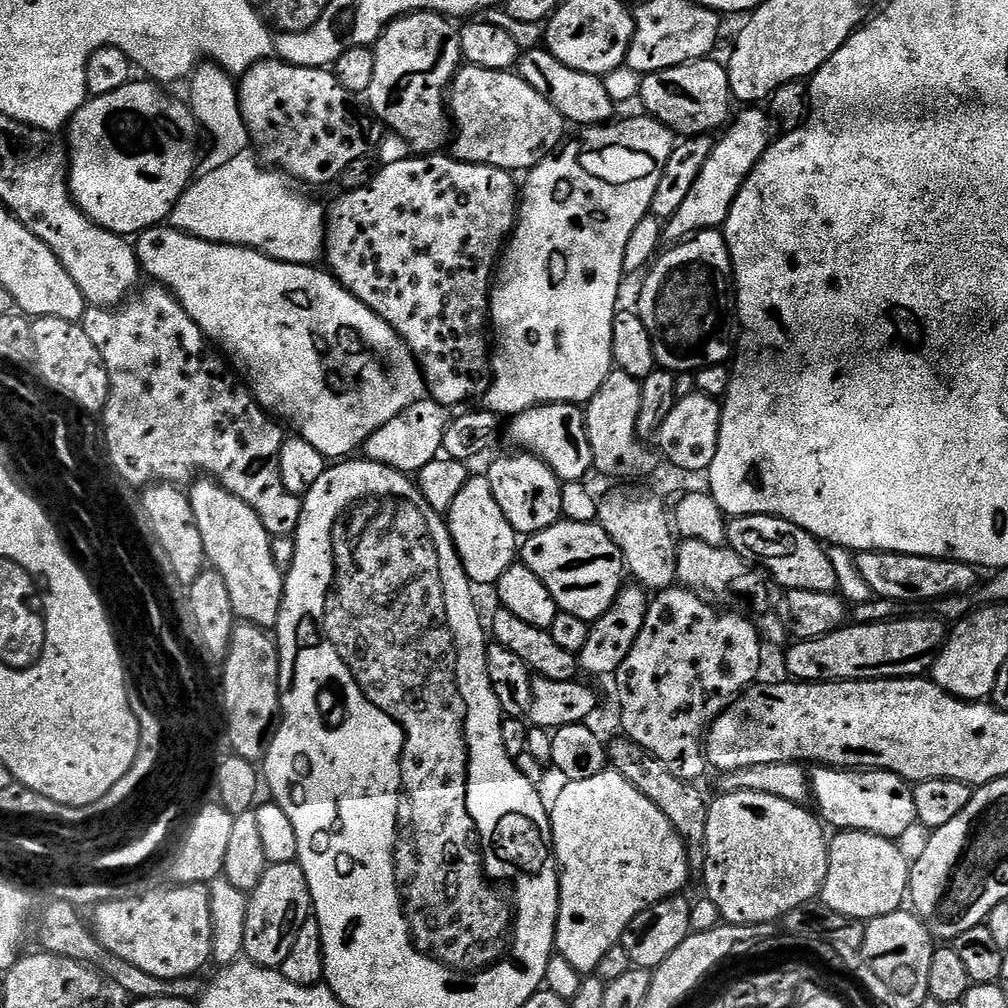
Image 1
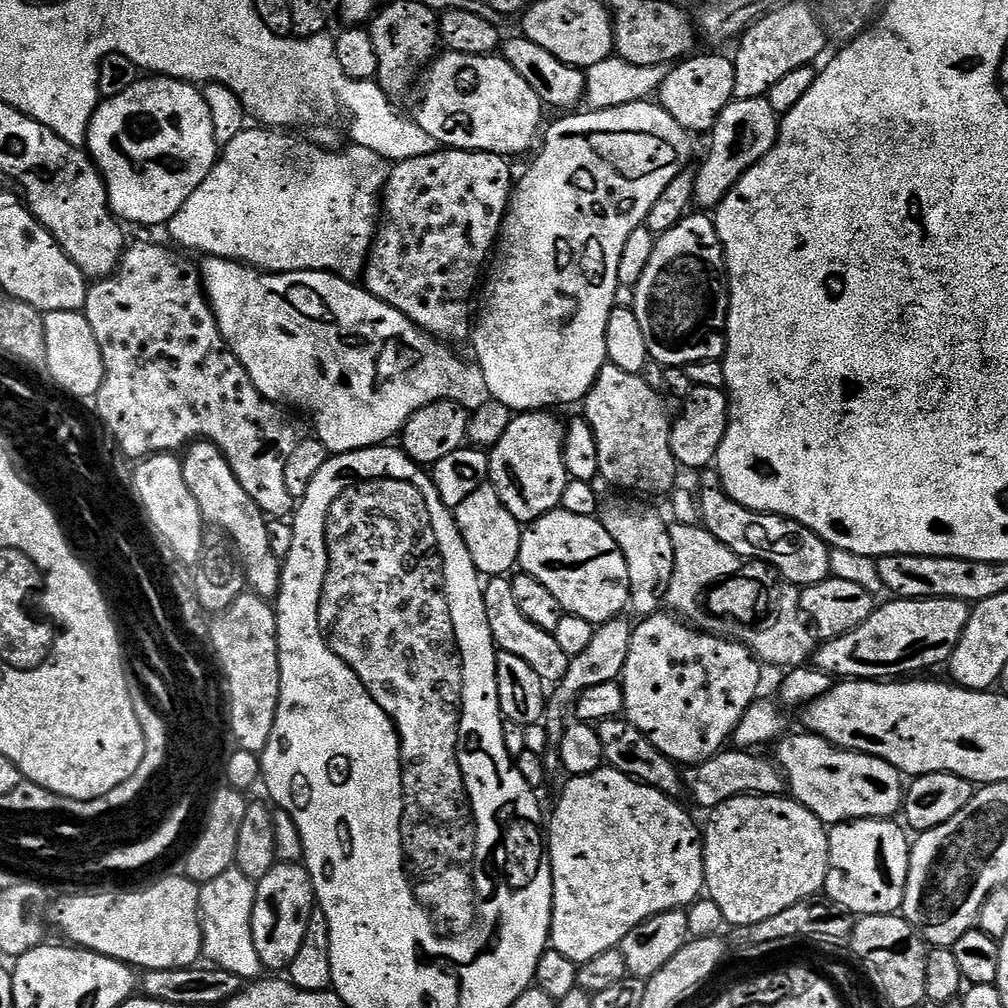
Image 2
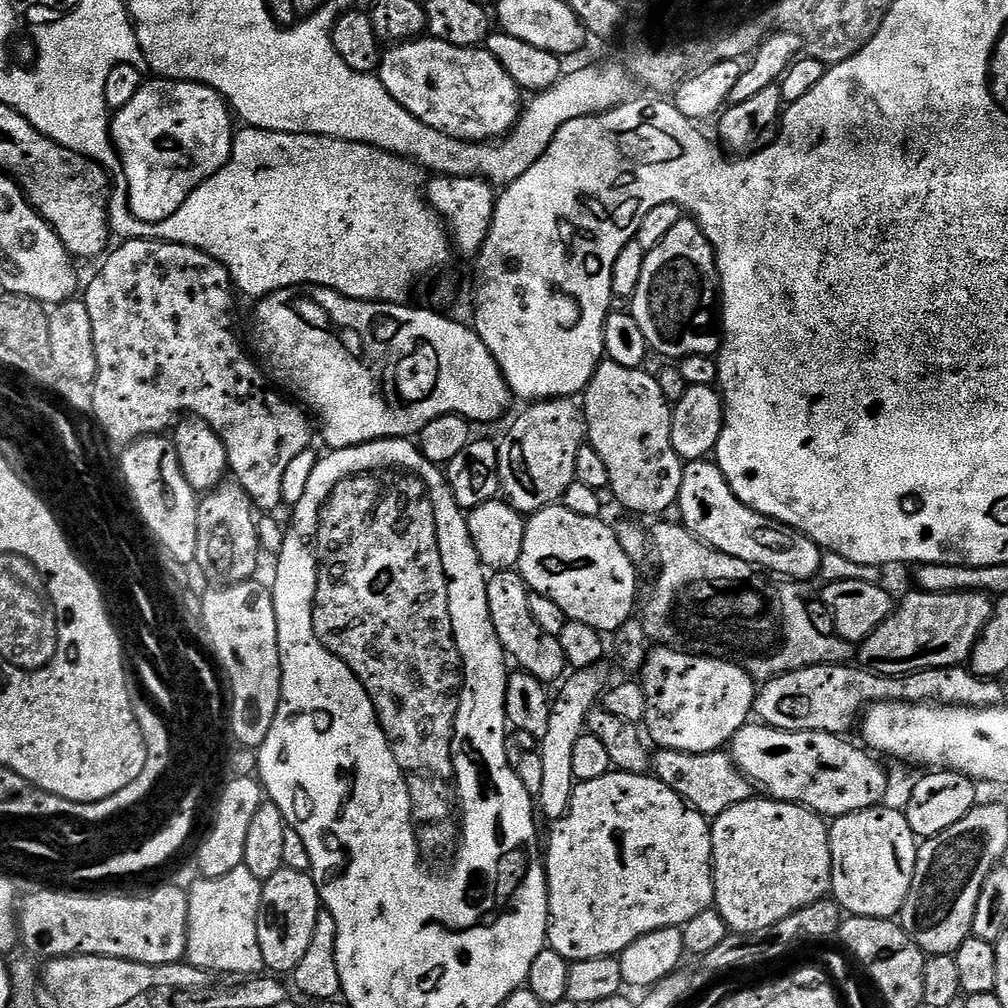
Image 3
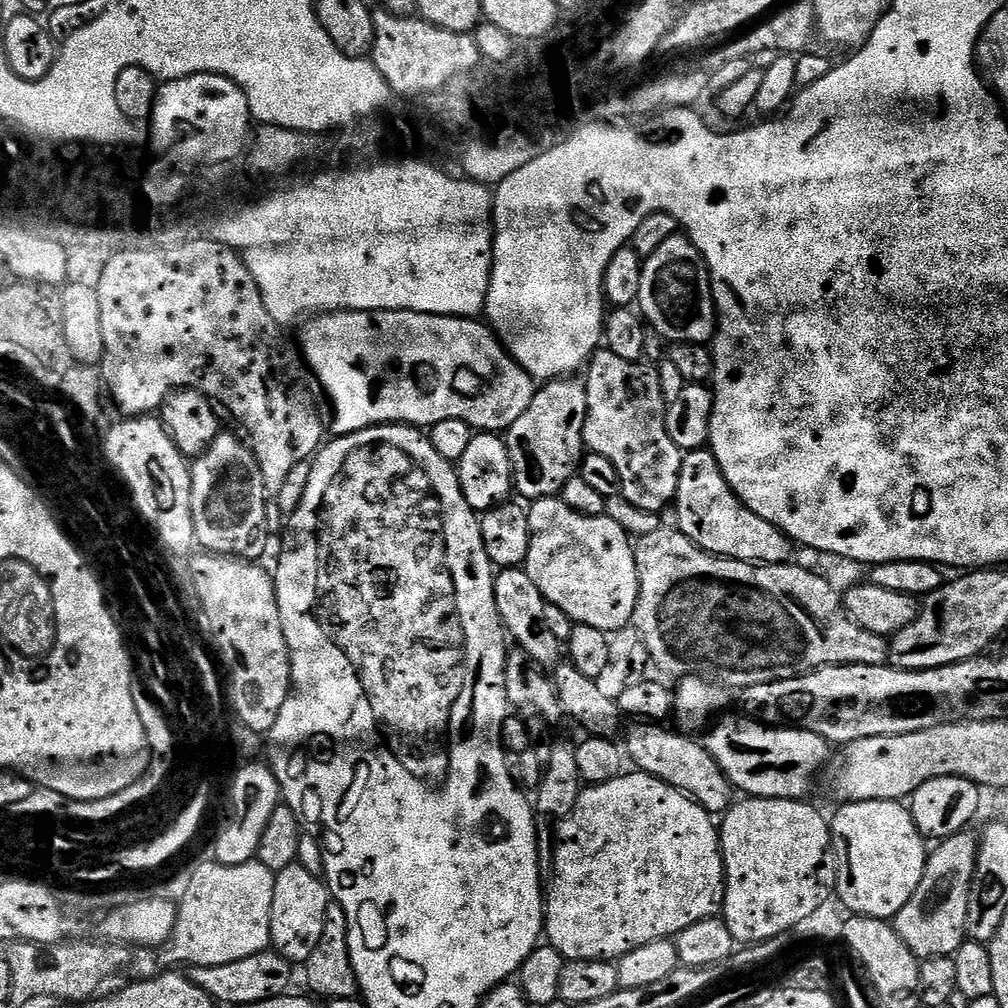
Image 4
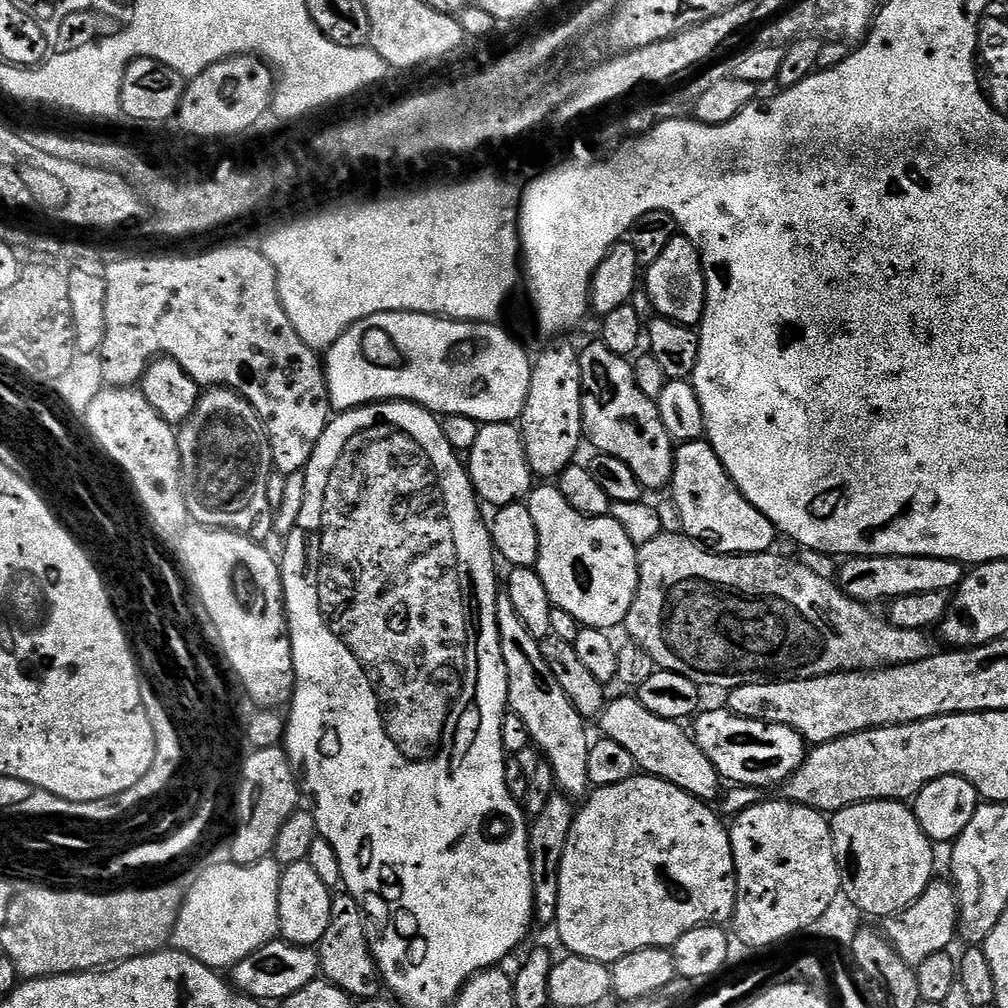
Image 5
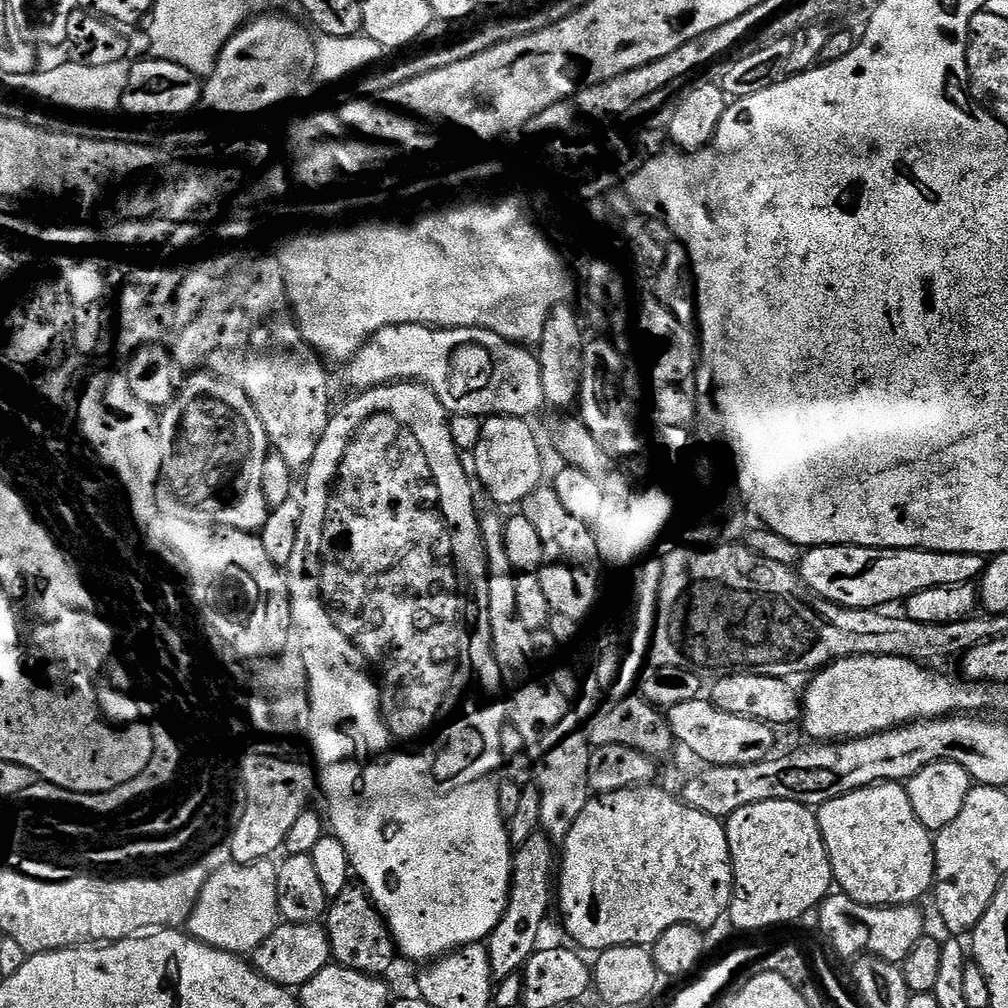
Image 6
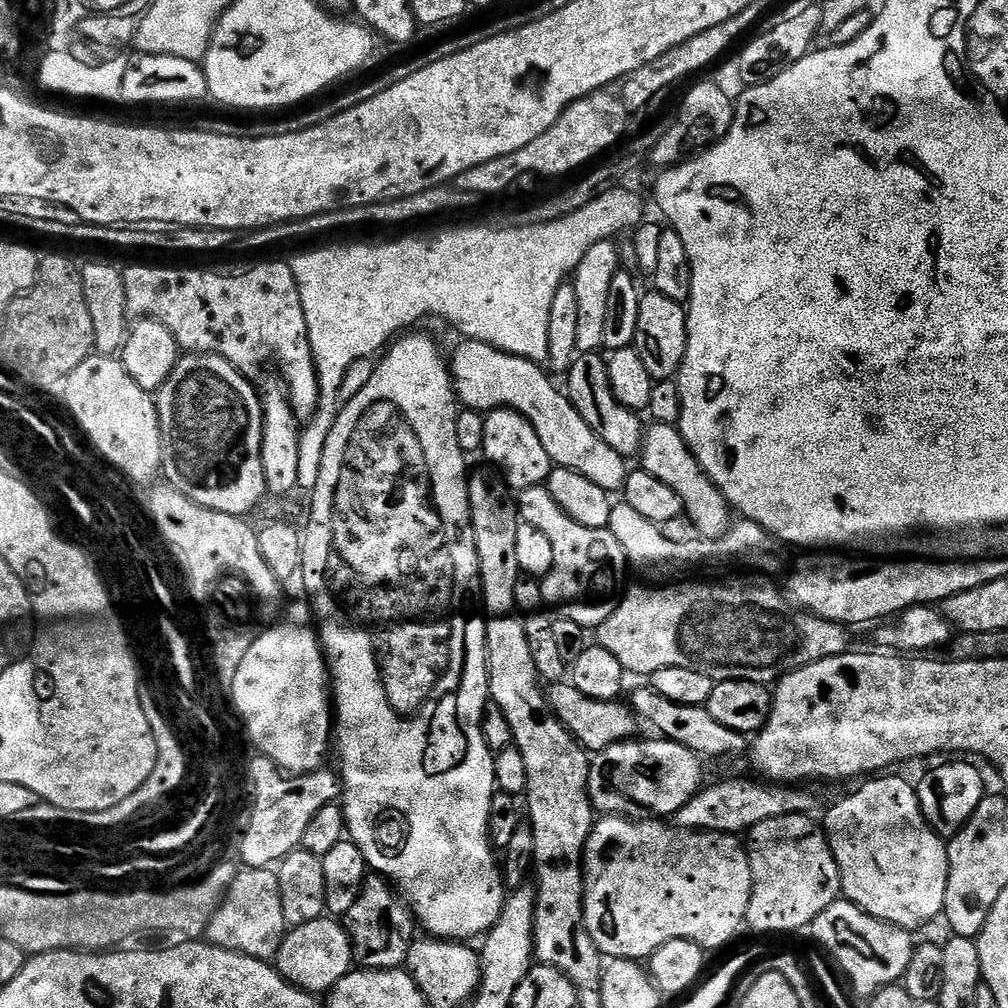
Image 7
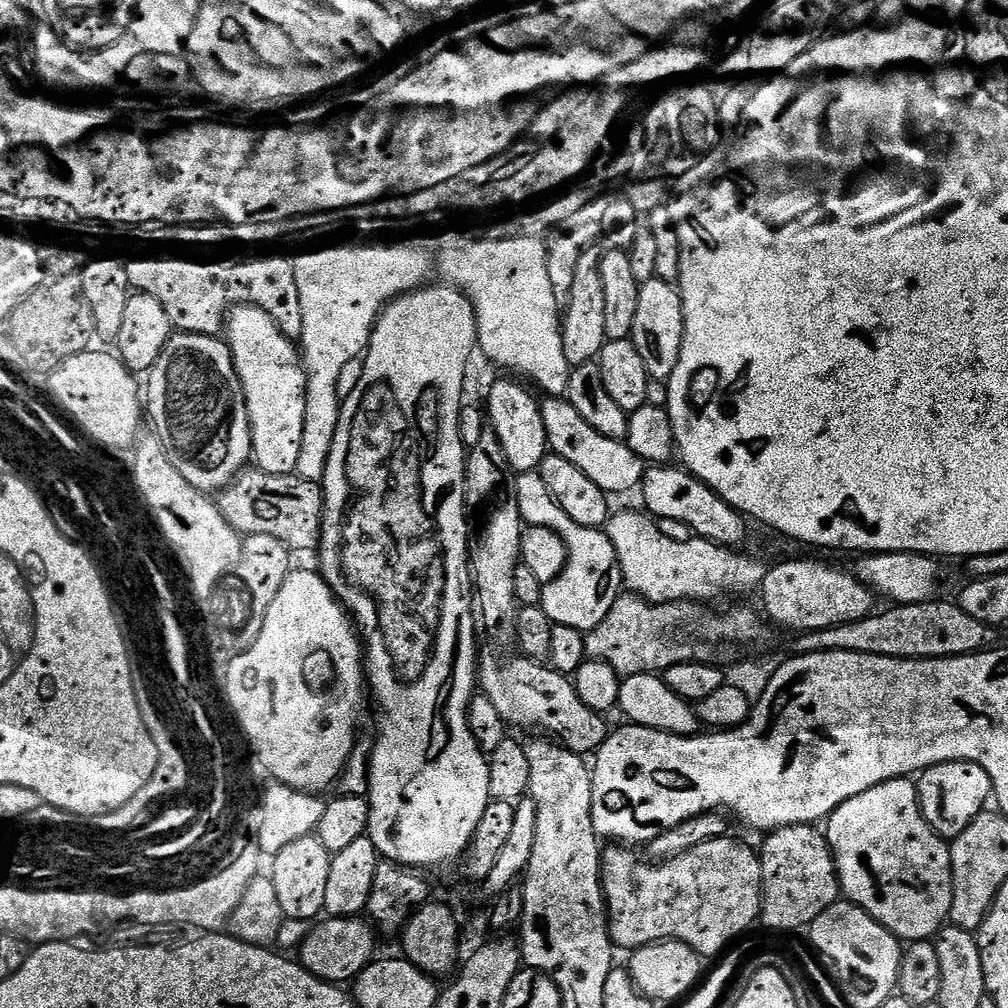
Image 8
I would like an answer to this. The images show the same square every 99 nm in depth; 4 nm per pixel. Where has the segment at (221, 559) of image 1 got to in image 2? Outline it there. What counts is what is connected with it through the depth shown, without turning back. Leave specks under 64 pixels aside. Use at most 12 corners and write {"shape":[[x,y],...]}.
{"shape":[[209,440],[187,445],[186,486],[230,541],[257,596],[280,590],[269,521]]}

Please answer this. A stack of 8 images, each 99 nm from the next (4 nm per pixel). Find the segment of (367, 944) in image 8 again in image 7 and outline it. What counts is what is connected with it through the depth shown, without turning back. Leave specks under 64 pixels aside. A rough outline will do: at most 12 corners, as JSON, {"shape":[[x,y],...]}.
{"shape":[[327,914],[284,934],[274,967],[327,994],[354,968],[348,929]]}

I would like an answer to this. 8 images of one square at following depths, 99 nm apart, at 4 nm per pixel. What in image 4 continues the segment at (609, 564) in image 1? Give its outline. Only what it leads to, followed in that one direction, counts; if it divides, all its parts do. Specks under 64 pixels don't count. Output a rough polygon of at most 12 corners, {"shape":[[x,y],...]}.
{"shape":[[559,498],[527,509],[523,567],[549,604],[606,633],[632,624],[628,532]]}

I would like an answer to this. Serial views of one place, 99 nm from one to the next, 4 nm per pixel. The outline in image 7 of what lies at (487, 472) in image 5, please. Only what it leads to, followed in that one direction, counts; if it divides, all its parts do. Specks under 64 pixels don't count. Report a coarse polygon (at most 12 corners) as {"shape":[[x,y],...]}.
{"shape":[[513,408],[485,415],[482,456],[513,490],[554,467],[538,430]]}

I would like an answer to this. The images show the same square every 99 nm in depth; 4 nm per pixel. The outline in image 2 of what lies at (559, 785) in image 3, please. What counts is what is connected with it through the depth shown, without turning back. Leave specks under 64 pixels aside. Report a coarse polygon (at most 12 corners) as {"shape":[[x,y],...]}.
{"shape":[[631,619],[599,625],[590,646],[569,659],[546,709],[549,741],[564,711],[590,686],[619,681],[630,654]]}

